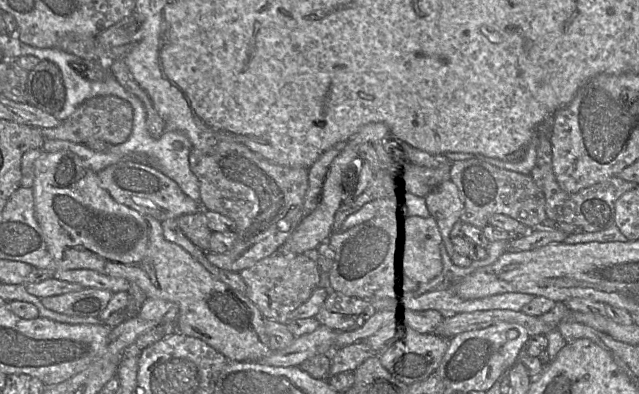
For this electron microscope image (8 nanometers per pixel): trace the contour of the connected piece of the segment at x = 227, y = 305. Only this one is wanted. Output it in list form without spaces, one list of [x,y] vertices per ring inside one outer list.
[[[65,150],[50,153],[43,151],[39,158],[34,162],[34,183],[32,190],[35,202],[35,216],[44,234],[48,252],[53,258],[53,267],[46,269],[34,268],[25,278],[24,284],[42,282],[46,279],[53,278],[56,270],[88,269],[95,270],[105,275],[122,277],[129,282],[137,284],[143,290],[147,298],[162,299],[177,304],[179,306],[179,316],[177,319],[178,332],[203,340],[209,346],[223,354],[228,361],[262,361],[263,358],[272,352],[268,346],[268,336],[265,330],[265,318],[246,294],[236,291],[222,283],[219,279],[212,276],[182,247],[166,240],[163,235],[163,229],[160,221],[156,220],[152,216],[142,215],[132,208],[116,202],[111,197],[110,193],[102,186],[97,173],[87,168],[79,156]]]

